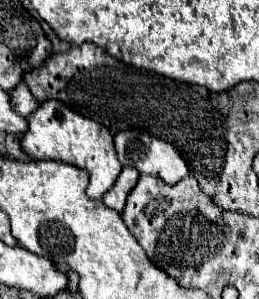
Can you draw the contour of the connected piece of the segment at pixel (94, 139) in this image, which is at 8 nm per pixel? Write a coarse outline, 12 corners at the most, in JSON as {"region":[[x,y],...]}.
{"region":[[47,100],[27,116],[21,150],[89,172],[103,198],[121,164],[113,134]]}

